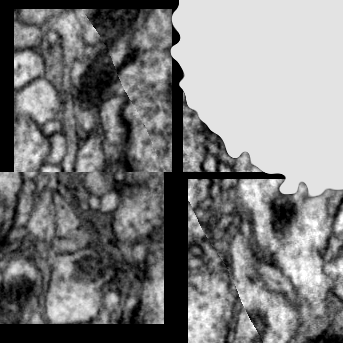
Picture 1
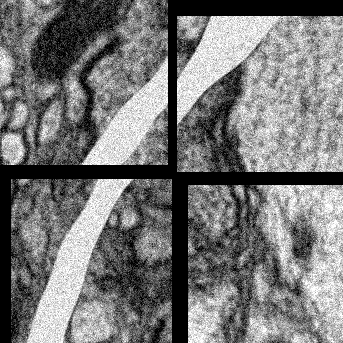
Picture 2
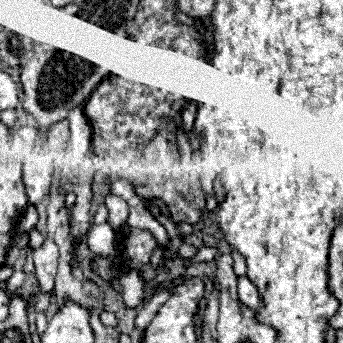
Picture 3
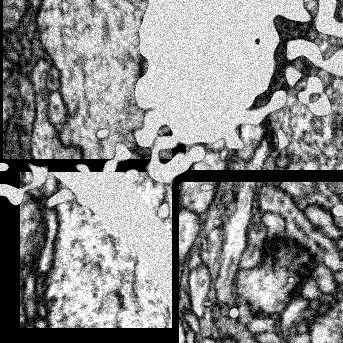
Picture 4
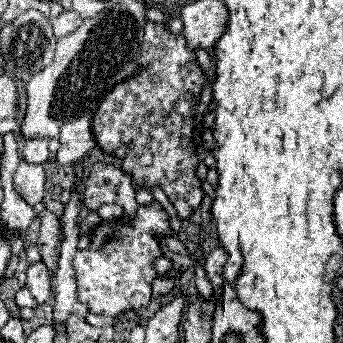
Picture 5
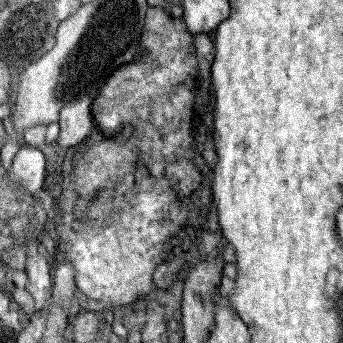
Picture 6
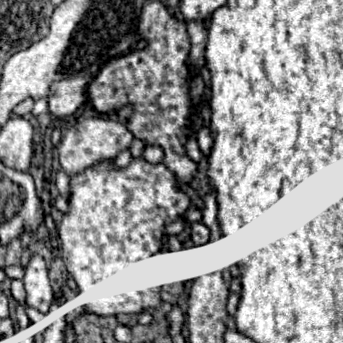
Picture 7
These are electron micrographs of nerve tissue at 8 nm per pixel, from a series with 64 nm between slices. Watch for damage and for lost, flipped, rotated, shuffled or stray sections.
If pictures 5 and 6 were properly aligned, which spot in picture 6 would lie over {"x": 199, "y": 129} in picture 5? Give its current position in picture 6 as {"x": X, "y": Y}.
{"x": 199, "y": 113}

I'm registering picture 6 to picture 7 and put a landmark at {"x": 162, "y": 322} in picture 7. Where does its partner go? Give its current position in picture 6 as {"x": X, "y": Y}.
{"x": 156, "y": 308}

